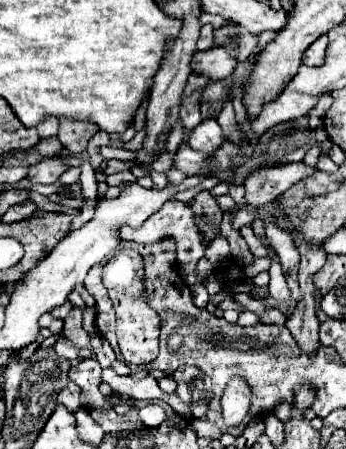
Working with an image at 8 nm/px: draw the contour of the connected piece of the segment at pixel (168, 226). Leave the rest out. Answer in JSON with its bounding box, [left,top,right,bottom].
[122,200,208,282]

